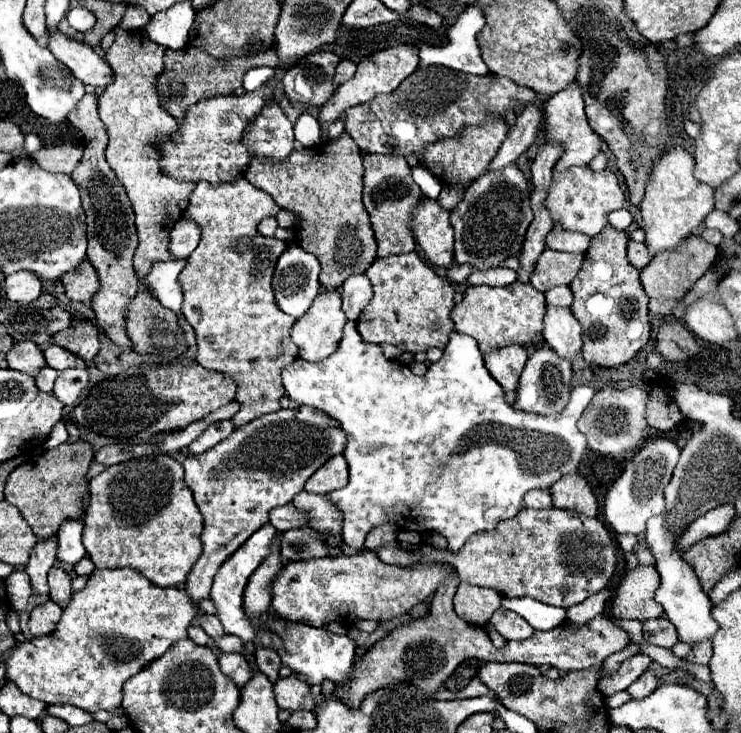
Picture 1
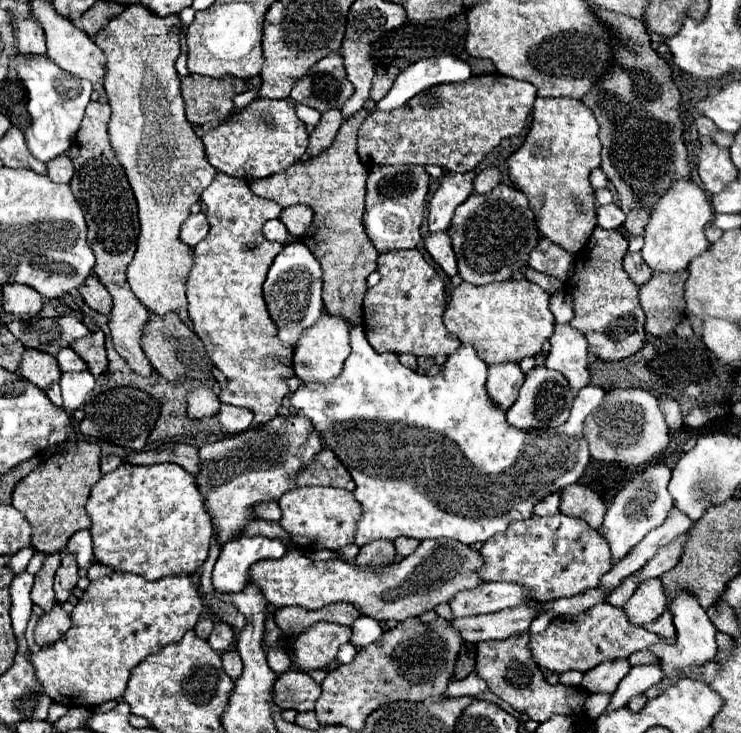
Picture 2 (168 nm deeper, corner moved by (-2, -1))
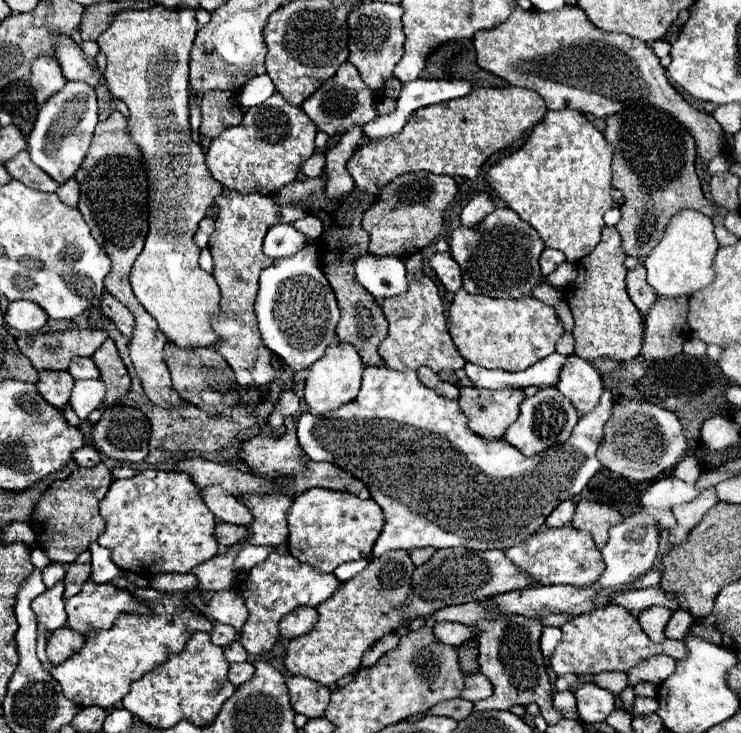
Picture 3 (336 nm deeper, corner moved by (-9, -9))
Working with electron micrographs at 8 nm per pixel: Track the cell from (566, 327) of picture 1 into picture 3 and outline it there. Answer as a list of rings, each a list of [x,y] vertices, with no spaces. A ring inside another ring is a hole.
[[[571,354],[567,356],[567,364],[561,370],[561,380],[557,388],[571,400],[575,410],[585,416],[591,412],[603,394],[603,380],[599,372],[583,358]]]

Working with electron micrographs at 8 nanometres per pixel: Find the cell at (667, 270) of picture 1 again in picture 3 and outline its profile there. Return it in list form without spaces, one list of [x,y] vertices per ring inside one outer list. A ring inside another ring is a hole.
[[[657,298],[645,316],[643,348],[645,360],[667,360],[683,350],[683,342],[691,336],[687,326],[687,298],[667,300]]]

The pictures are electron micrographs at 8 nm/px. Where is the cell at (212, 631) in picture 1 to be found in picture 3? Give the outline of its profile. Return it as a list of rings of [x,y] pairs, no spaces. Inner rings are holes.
[[[239,640],[231,642],[231,644],[225,646],[223,650],[225,650],[225,658],[227,658],[227,662],[245,662],[245,660],[249,660],[249,654],[245,652],[245,648],[241,646]]]

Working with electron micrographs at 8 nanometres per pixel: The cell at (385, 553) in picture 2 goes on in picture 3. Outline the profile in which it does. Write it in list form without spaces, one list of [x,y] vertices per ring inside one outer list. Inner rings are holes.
[[[391,550],[379,558],[371,558],[363,572],[341,584],[333,598],[315,608],[319,614],[317,626],[287,644],[285,668],[291,674],[311,678],[323,686],[333,686],[345,674],[355,674],[363,654],[379,638],[403,626],[405,620],[397,608],[409,596],[413,570],[415,566],[405,550]]]

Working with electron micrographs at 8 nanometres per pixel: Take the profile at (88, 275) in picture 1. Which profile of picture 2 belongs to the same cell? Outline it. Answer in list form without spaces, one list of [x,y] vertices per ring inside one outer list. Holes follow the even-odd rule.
[[[90,274],[86,278],[86,284],[82,284],[82,288],[78,288],[78,292],[90,308],[94,308],[100,314],[110,314],[110,294],[102,286],[102,282],[98,280],[96,274]]]

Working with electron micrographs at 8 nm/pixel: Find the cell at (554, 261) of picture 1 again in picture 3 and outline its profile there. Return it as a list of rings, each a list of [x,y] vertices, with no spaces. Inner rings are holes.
[[[545,248],[541,258],[539,258],[539,266],[541,266],[541,274],[549,276],[561,262],[565,262],[565,254],[561,250],[553,250],[553,248]]]

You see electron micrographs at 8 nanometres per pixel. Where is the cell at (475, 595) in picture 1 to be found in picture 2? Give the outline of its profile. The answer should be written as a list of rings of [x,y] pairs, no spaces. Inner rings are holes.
[[[482,582],[472,590],[462,590],[450,600],[454,618],[492,614],[510,606],[520,606],[530,598],[526,588],[508,582]]]

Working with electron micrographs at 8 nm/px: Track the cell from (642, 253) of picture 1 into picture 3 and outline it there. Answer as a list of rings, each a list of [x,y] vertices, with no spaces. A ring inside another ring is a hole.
[[[639,264],[633,270],[627,272],[625,284],[627,284],[627,294],[633,300],[633,304],[637,306],[637,310],[641,312],[641,316],[645,318],[645,314],[649,312],[649,308],[655,304],[655,292],[653,288],[649,288],[647,280],[645,280],[645,266]]]

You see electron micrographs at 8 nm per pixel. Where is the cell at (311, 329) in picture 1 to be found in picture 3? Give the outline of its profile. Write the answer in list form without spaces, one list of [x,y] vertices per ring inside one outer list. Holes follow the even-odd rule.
[[[349,344],[331,346],[309,368],[309,374],[305,380],[305,396],[303,396],[307,410],[313,416],[321,416],[321,414],[327,414],[331,410],[337,410],[339,406],[343,406],[349,400],[355,400],[355,396],[361,388],[361,374],[363,374],[363,362],[361,362],[361,356],[357,354],[355,348],[351,348]]]

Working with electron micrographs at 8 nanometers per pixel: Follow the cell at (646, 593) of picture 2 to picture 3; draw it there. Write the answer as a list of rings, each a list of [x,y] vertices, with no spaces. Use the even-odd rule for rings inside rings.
[[[651,606],[647,610],[641,612],[639,616],[639,624],[645,630],[645,634],[653,640],[653,642],[663,642],[665,640],[665,626],[671,618],[671,610],[663,608],[663,606]]]

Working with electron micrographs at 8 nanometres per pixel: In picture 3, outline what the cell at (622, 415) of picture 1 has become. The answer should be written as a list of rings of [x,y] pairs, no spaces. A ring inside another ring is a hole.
[[[619,400],[613,406],[613,414],[605,424],[605,434],[597,450],[597,458],[611,472],[633,480],[655,480],[665,472],[671,472],[687,452],[687,438],[683,434],[679,418],[651,402]]]

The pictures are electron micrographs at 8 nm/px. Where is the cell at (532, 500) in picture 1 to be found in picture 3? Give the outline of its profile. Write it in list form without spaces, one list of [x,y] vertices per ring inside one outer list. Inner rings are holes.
[[[565,500],[549,514],[549,518],[547,518],[545,524],[547,524],[548,528],[558,528],[570,525],[574,511],[574,503],[571,500]]]

